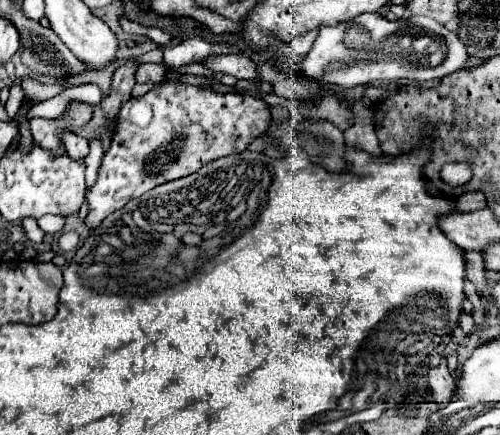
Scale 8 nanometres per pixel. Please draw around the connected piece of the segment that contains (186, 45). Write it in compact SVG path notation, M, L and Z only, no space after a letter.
M191 36L173 48L163 48L163 60L173 68L179 68L183 64L199 62L199 58L205 58L207 54L219 54L219 50L223 50L221 44L211 44L199 36Z

